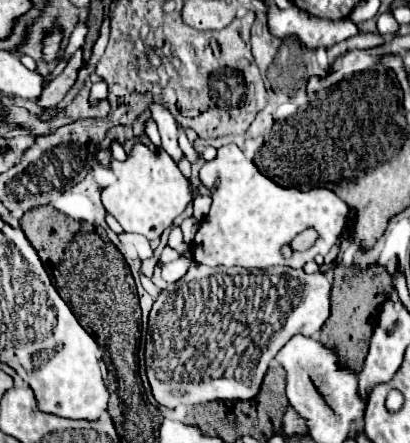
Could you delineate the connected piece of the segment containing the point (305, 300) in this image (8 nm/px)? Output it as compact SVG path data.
M193 263L187 271L187 275L183 279L179 279L177 283L169 285L165 291L161 291L159 299L155 301L151 315L149 315L149 335L151 335L151 353L145 353L145 365L147 365L147 377L153 389L155 399L165 405L165 407L177 407L177 405L197 405L197 403L207 403L207 401L249 401L255 399L261 391L261 383L263 377L267 373L269 361L277 355L277 351L297 333L311 337L313 333L317 333L323 323L329 317L329 291L331 291L331 283L327 279L325 273L317 273L317 275L307 275L303 269L291 269L291 267L269 267L269 269L243 269L243 267L205 267L205 265L197 265Z

